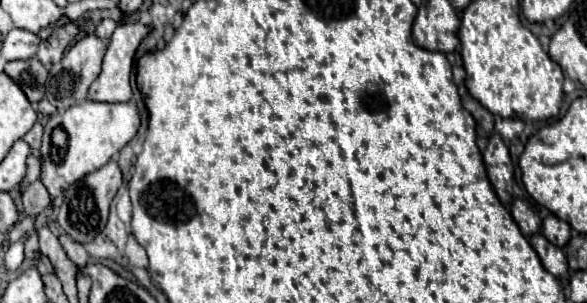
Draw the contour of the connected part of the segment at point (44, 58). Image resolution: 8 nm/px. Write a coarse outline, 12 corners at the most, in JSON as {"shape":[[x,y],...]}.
{"shape":[[68,22],[40,40],[36,58],[48,68],[80,32]]}

